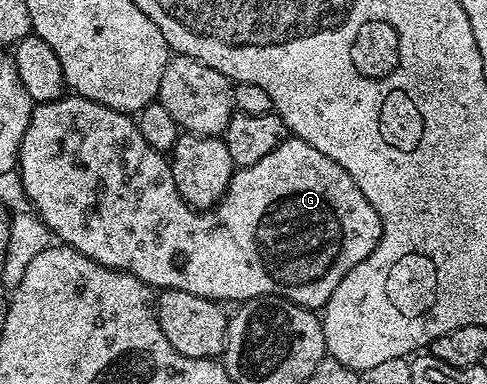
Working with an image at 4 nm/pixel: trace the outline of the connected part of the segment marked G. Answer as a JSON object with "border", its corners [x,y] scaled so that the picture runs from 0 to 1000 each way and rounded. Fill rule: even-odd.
{"border":[[[154,242],[133,245],[121,258],[101,268],[76,268],[68,276],[62,326],[53,326],[53,346],[45,357],[41,380],[41,409],[37,417],[37,448],[43,479],[51,487],[53,513],[66,526],[66,547],[92,581],[109,615],[125,635],[160,648],[177,669],[201,680],[201,690],[222,695],[228,706],[257,706],[314,753],[366,753],[382,763],[398,763],[417,779],[540,779],[565,773],[569,779],[593,779],[616,799],[634,805],[663,805],[678,784],[686,753],[694,753],[694,732],[727,701],[776,638],[780,625],[780,568],[768,555],[768,534],[743,513],[743,492],[727,482],[727,461],[694,430],[694,419],[678,419],[669,398],[653,398],[645,378],[628,378],[628,367],[606,357],[583,365],[563,398],[546,398],[538,419],[522,419],[522,430],[491,438],[478,453],[472,482],[450,529],[433,544],[405,544],[386,531],[366,503],[366,492],[353,469],[353,427],[341,411],[339,396],[320,393],[292,359],[277,307],[261,289],[226,284],[218,273],[201,273],[201,263],[185,263],[177,253]]]}

